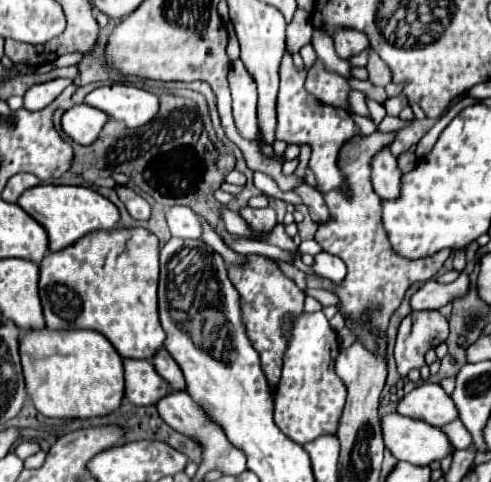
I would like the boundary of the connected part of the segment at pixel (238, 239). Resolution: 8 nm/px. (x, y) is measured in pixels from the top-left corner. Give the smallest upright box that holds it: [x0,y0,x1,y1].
[219,230,291,262]

